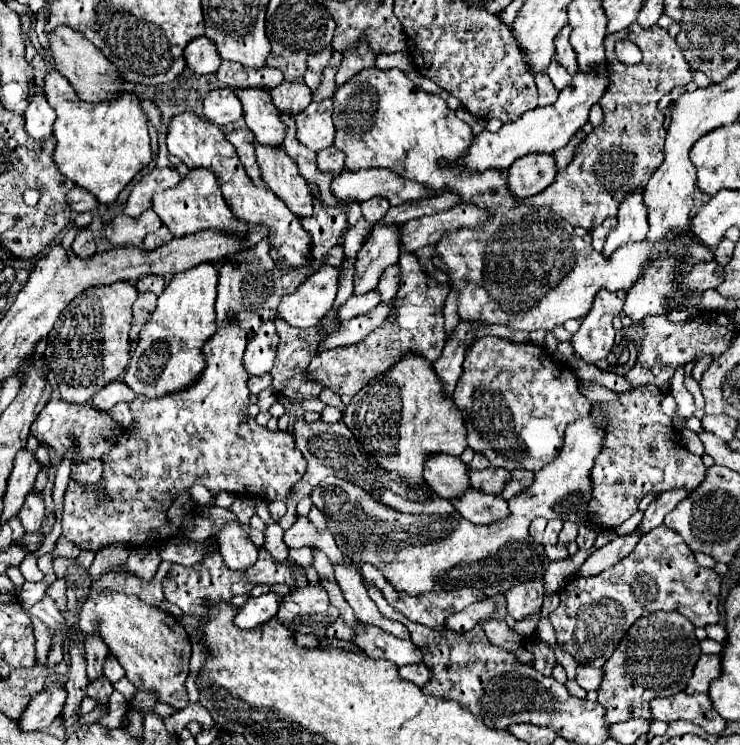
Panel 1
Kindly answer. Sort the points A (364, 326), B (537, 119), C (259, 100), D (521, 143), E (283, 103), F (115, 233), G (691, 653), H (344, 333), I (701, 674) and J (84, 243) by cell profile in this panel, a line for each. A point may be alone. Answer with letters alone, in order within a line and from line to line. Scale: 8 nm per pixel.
A H
B D
C
E
F
G
I
J

